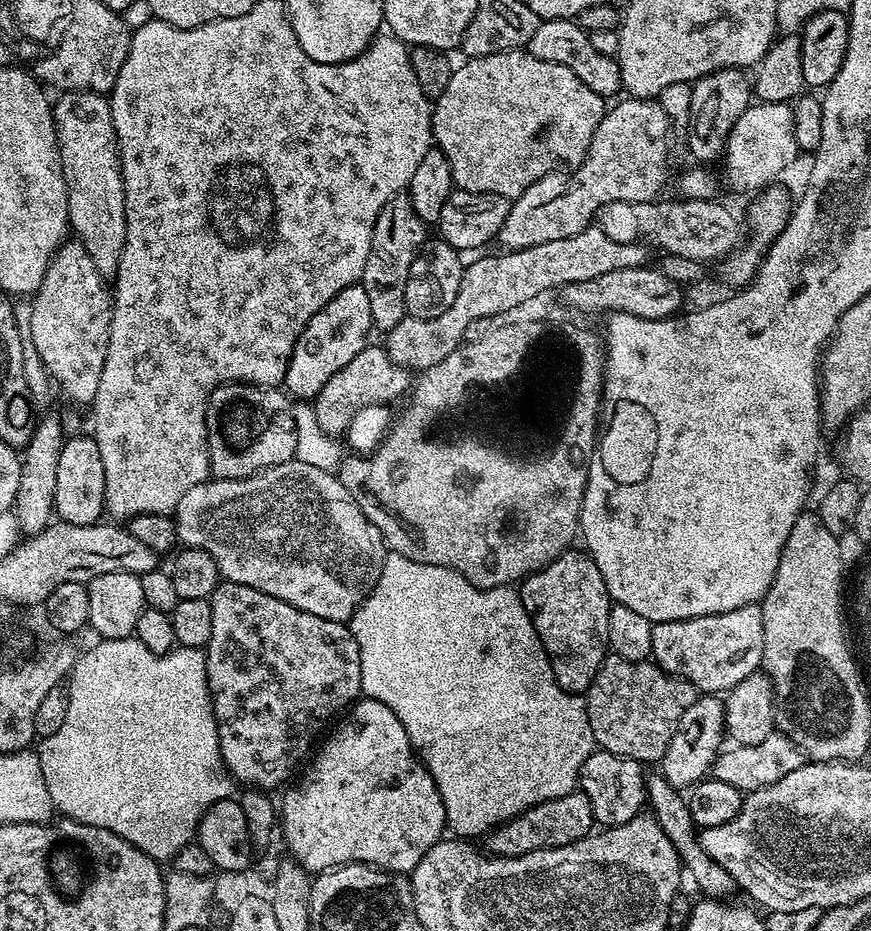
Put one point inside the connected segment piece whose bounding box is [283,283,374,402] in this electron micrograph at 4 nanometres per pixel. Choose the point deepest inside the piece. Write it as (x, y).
(339, 331)

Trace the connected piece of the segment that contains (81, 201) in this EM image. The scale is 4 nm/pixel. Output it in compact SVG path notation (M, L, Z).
M65 92L55 97L52 117L56 123L56 137L60 151L60 165L68 191L68 223L75 239L80 241L94 262L101 276L115 277L126 242L126 202L124 201L124 179L120 173L120 149L116 147L116 131L112 106L107 95L99 92Z

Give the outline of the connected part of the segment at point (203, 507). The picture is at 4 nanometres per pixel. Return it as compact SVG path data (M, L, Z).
M295 458L273 468L263 468L261 472L255 472L244 480L218 480L215 478L205 480L204 483L194 486L194 490L186 490L186 494L182 494L182 502L178 502L174 519L177 541L189 549L205 550L217 564L219 575L224 580L242 586L250 586L254 590L262 590L262 594L270 594L303 612L318 614L318 618L341 622L351 621L353 613L360 607L360 603L372 593L382 574L386 555L384 533L380 532L378 526L374 526L374 522L368 519L368 516L358 506L358 502L354 502L350 490L346 490L339 475L322 470L318 466L306 466L306 462Z

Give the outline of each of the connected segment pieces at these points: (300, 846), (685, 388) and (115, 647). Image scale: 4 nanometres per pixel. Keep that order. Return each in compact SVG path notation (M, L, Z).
M360 698L351 705L348 714L344 725L320 749L315 749L316 757L313 758L312 765L305 770L304 777L293 786L292 792L285 794L284 801L282 799L279 801L278 828L282 836L284 832L284 844L288 847L287 855L299 863L309 874L319 874L330 868L339 868L341 864L371 864L373 868L383 868L386 872L411 874L414 866L418 866L422 854L426 854L426 850L430 850L430 846L434 846L442 839L441 833L446 828L442 796L438 794L438 786L434 782L434 778L429 776L424 765L420 763L418 754L413 750L410 738L406 734L406 728L402 726L402 722L398 722L394 710L390 710L388 706L377 700Z
M768 264L761 265L756 271L750 286L745 287L737 296L728 296L725 300L720 300L717 304L708 304L705 308L700 308L697 312L685 311L683 314L669 316L666 320L647 320L638 318L634 314L625 312L613 312L607 317L604 324L602 343L606 349L606 359L604 362L604 395L602 404L605 409L612 411L612 417L608 420L608 429L599 433L598 439L593 447L592 456L588 460L588 478L586 480L586 490L583 492L584 501L580 507L580 531L579 535L584 536L583 547L598 570L602 570L602 582L606 582L608 595L615 603L622 606L630 606L630 610L642 614L652 624L662 622L674 622L675 620L689 620L699 616L709 616L710 614L722 614L730 610L738 610L747 604L755 604L763 601L768 587L774 582L774 574L778 570L778 562L782 550L786 546L786 538L790 530L794 530L794 522L805 511L804 503L808 500L808 487L811 486L812 471L816 468L816 455L820 452L820 428L822 429L822 413L820 411L820 392L818 391L818 368L812 365L812 360L819 361L822 356L821 346L827 345L830 340L830 330L835 329L836 324L832 321L832 307L821 306L820 312L810 310L810 302L802 294L796 294L798 277L787 272L787 269L778 269Z
M135 635L113 640L97 639L95 643L96 645L85 656L84 653L77 655L76 664L67 677L66 691L70 706L66 709L66 722L62 722L58 734L45 736L39 741L38 755L42 766L42 778L46 778L46 790L61 817L110 830L118 834L118 838L130 842L157 862L175 861L178 853L186 845L193 843L196 827L206 814L206 810L219 800L229 799L233 795L234 780L229 775L219 748L219 730L206 678L205 653L198 648L177 646L170 652L154 654L146 650L146 646L142 646L142 642L136 639Z

